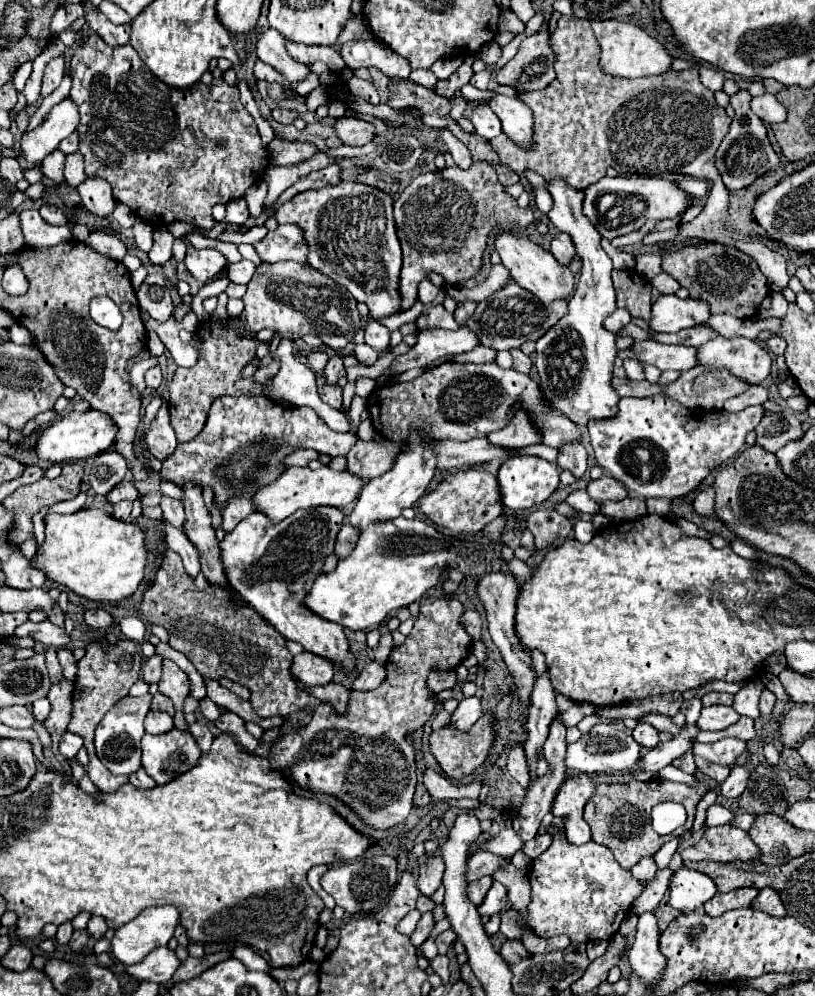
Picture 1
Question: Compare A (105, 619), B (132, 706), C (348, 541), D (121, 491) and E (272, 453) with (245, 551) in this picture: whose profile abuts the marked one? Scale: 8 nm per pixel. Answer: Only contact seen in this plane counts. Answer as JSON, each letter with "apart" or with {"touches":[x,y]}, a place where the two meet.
{"A":"apart","B":"apart","C":{"touches":[337,534]},"D":"apart","E":{"touches":[240,521]}}

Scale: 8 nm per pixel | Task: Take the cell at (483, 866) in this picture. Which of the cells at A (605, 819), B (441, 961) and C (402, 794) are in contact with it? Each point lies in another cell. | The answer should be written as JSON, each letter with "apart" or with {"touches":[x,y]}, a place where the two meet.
{"A":"apart","B":"apart","C":"apart"}

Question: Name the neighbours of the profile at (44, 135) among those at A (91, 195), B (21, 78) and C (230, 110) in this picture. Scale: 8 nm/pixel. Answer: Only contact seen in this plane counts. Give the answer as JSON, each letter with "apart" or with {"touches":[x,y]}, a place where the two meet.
{"A":"apart","B":"apart","C":{"touches":[78,111]}}

